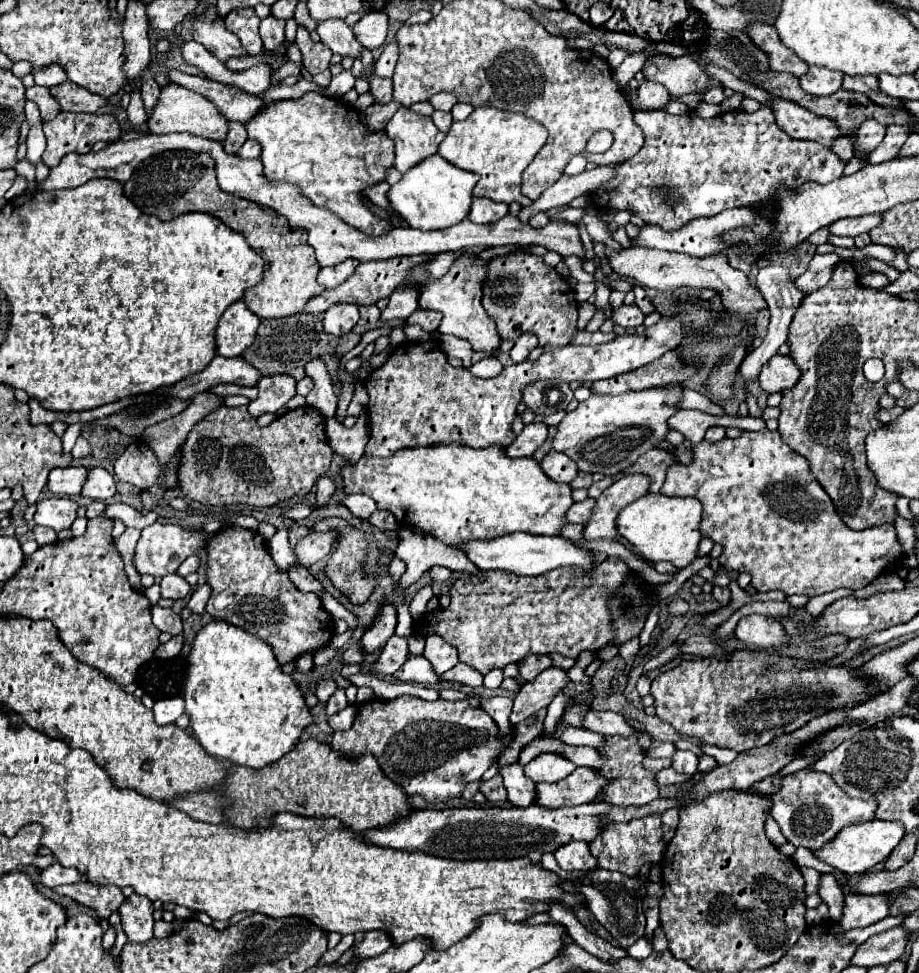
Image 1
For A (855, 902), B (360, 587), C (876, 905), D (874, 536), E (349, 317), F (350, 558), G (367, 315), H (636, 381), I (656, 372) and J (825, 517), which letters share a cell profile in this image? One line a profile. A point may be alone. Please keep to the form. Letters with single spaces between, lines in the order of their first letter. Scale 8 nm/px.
A C
B F
D J
E
G
H I

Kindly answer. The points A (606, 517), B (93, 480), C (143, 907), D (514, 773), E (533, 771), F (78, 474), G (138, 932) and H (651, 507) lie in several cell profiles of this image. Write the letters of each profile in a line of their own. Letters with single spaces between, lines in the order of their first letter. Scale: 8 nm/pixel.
A
B
C G
D
E
F
H

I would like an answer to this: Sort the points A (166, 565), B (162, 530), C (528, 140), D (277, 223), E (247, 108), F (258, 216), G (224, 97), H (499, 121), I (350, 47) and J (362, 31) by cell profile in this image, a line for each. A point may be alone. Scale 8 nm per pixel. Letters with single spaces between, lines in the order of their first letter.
A B
C H
D F
E G
I
J

